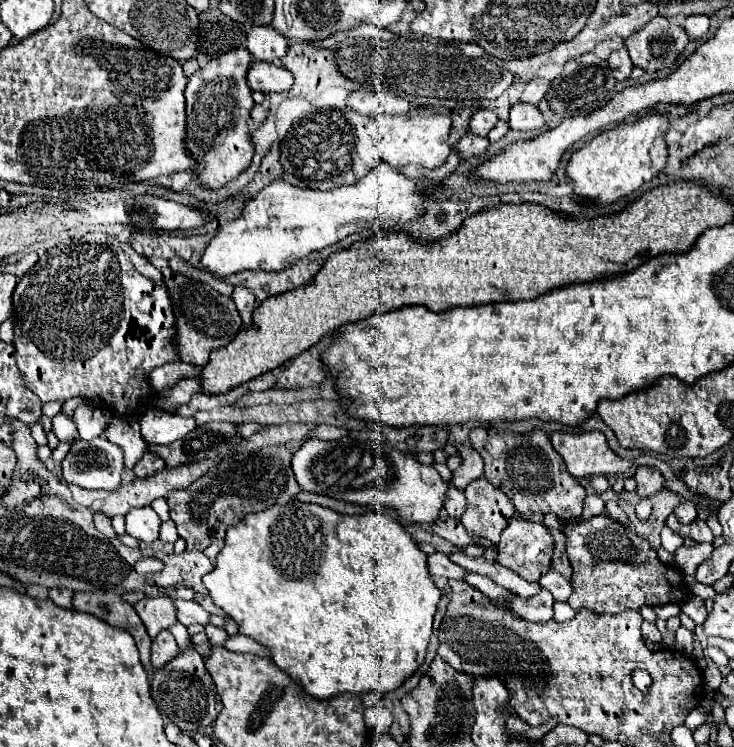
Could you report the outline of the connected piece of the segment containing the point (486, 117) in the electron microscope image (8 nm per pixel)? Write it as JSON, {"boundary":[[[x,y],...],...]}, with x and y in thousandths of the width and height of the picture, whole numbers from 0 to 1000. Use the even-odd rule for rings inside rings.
{"boundary":[[[649,147],[643,155],[640,155],[640,163],[638,163],[638,174],[640,179],[649,179],[649,182],[665,182],[665,177],[676,169],[678,163],[678,155],[668,147]]]}

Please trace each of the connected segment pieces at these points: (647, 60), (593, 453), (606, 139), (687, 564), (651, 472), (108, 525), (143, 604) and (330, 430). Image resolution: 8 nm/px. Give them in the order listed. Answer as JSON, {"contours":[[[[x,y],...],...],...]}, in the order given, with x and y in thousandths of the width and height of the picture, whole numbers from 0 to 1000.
{"contours":[[[[891,24],[886,32],[869,43],[864,43],[858,51],[853,51],[853,64],[858,70],[858,78],[864,88],[872,88],[877,96],[899,96],[905,91],[913,91],[921,78],[929,72],[929,67],[937,59],[937,48],[926,35],[913,32],[907,24]]],[[[815,576],[796,581],[752,578],[749,586],[755,602],[768,613],[774,632],[787,643],[801,637],[850,635],[858,627],[858,618],[839,610]]],[[[883,153],[875,161],[866,161],[861,166],[845,166],[834,174],[817,177],[804,190],[798,190],[793,198],[779,203],[777,217],[771,222],[771,236],[782,246],[779,265],[790,270],[809,270],[809,273],[834,273],[842,265],[850,265],[869,254],[877,244],[886,244],[891,236],[896,236],[907,222],[907,190],[905,177],[910,174],[910,158],[902,153]]],[[[946,728],[946,731],[929,731],[921,736],[921,755],[935,770],[946,770],[950,758],[956,750],[967,747],[973,731],[970,728]]],[[[872,624],[864,635],[864,643],[866,643],[866,661],[880,667],[880,664],[888,664],[894,659],[899,659],[905,653],[905,640],[902,635],[894,629],[894,627],[886,627],[886,624]]],[[[128,688],[128,704],[131,704],[142,718],[147,718],[147,720],[158,720],[158,712],[155,712],[153,699],[150,699],[147,691],[142,691],[142,688]]],[[[196,798],[183,809],[183,817],[193,827],[204,854],[210,854],[218,843],[232,841],[240,833],[240,819],[237,809],[232,801],[204,801]]],[[[437,568],[422,581],[425,586],[433,586],[436,589],[462,589],[471,584],[474,577],[469,572],[456,572]]]]}

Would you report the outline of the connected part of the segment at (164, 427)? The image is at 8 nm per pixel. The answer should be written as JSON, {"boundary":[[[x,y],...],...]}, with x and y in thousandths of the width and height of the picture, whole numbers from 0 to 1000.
{"boundary":[[[202,546],[199,554],[191,560],[191,573],[193,573],[193,586],[202,594],[232,594],[237,589],[245,589],[264,573],[264,560],[262,557],[245,557],[232,549],[221,546]]]}

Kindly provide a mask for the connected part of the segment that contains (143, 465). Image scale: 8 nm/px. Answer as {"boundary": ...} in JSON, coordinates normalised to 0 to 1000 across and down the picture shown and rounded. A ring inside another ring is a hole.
{"boundary":[[[199,604],[199,608],[191,613],[191,618],[183,624],[183,635],[188,640],[202,640],[202,637],[218,632],[221,627],[223,627],[223,618],[213,608],[204,608],[204,604]]]}

